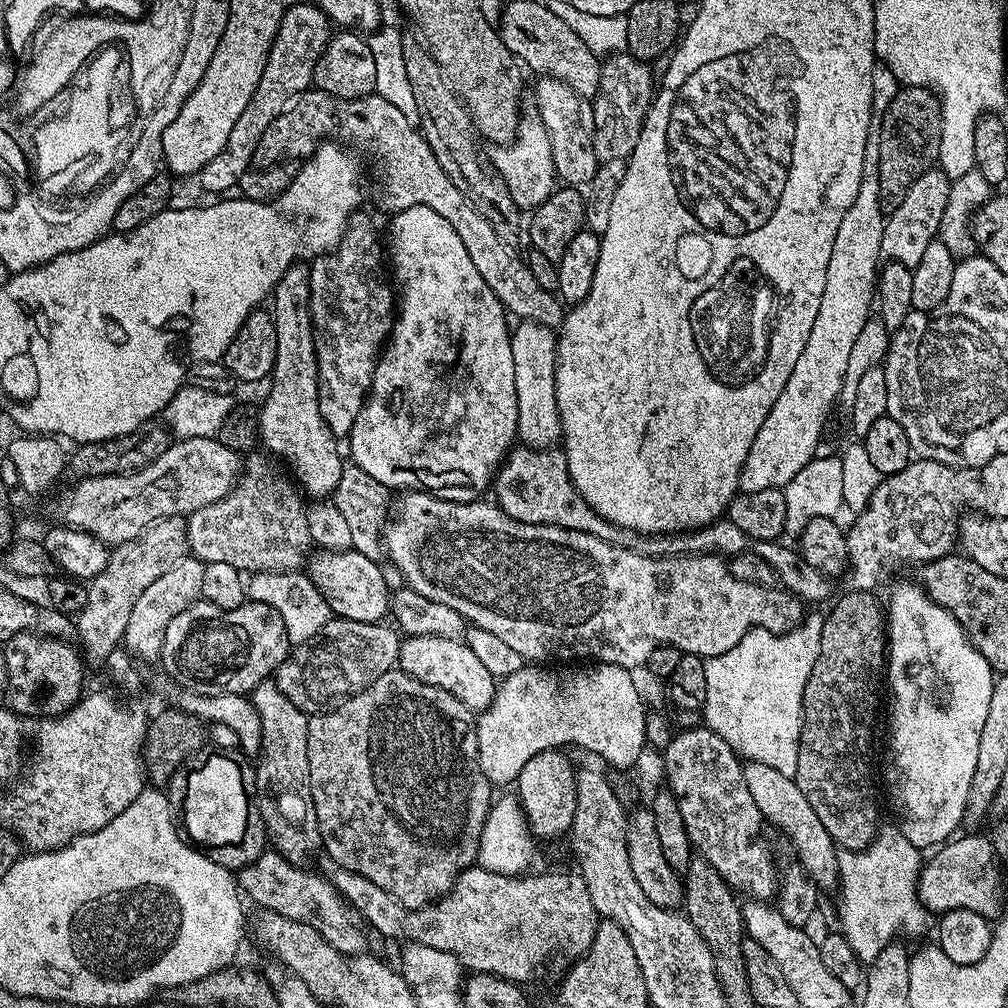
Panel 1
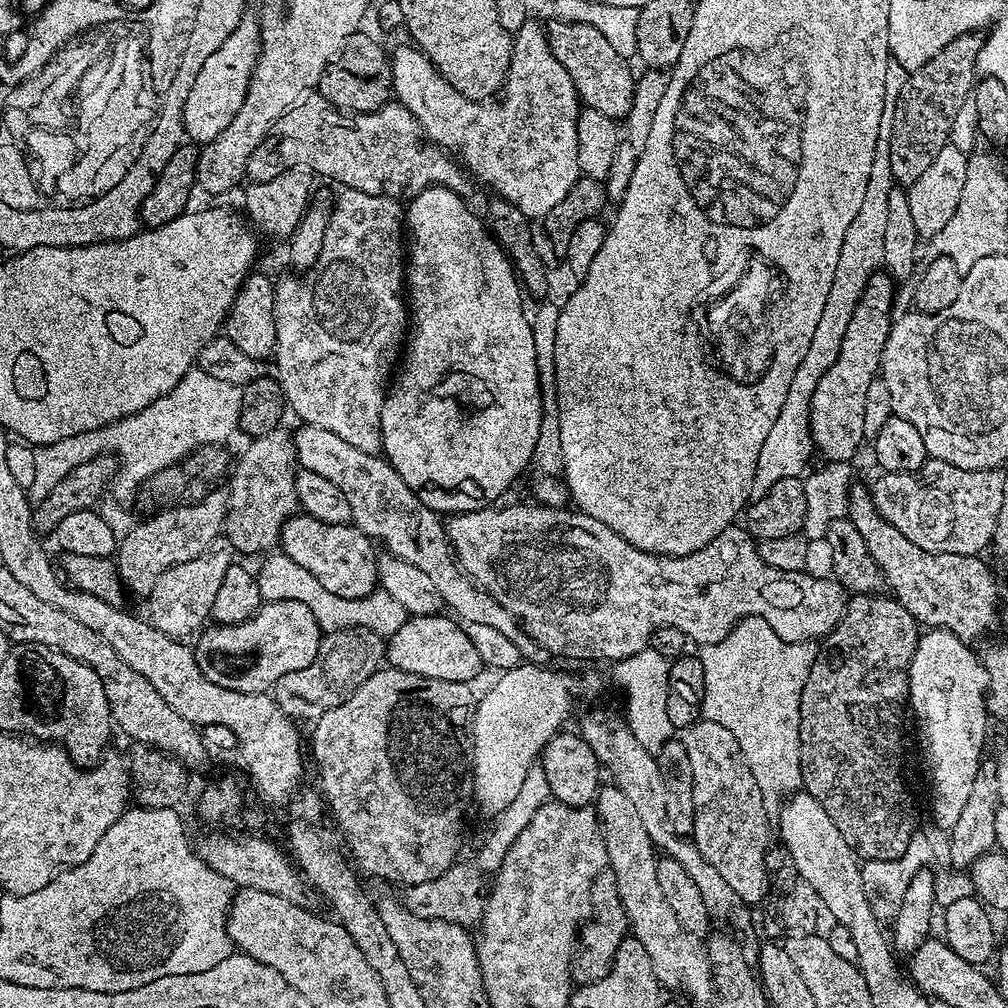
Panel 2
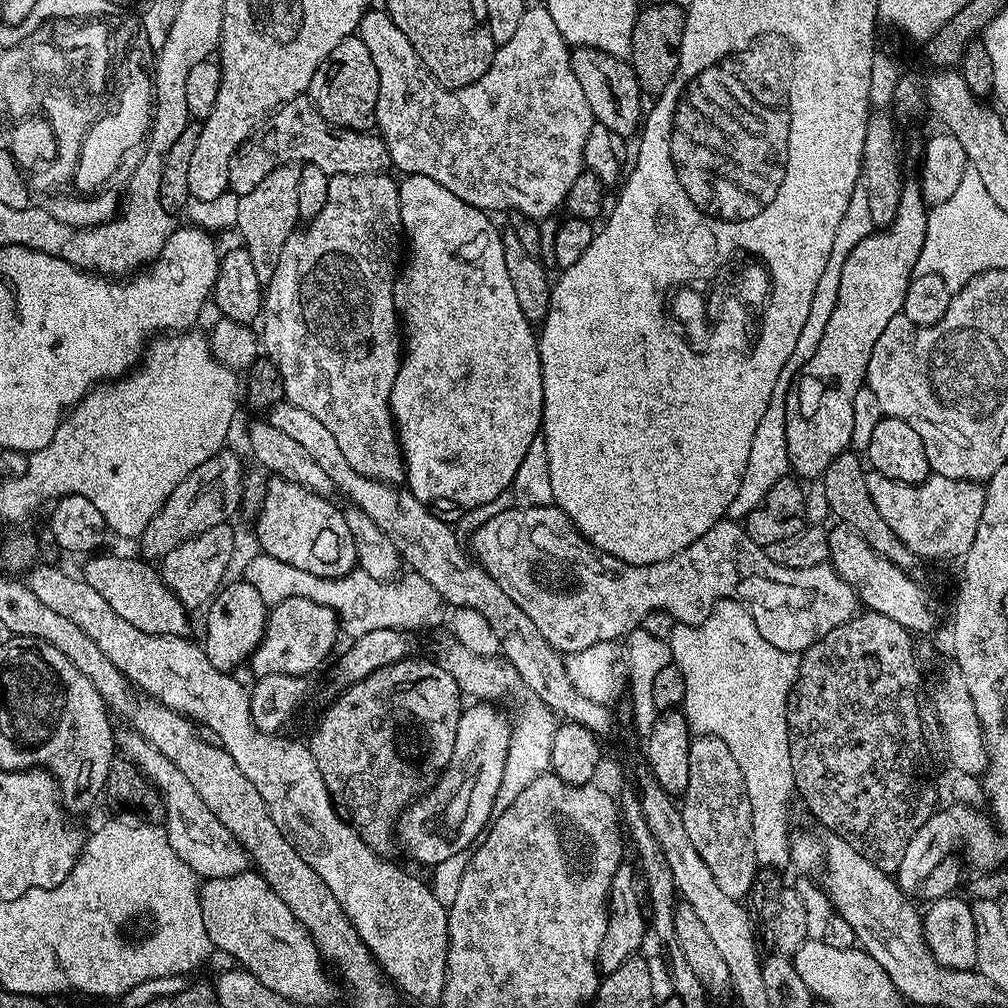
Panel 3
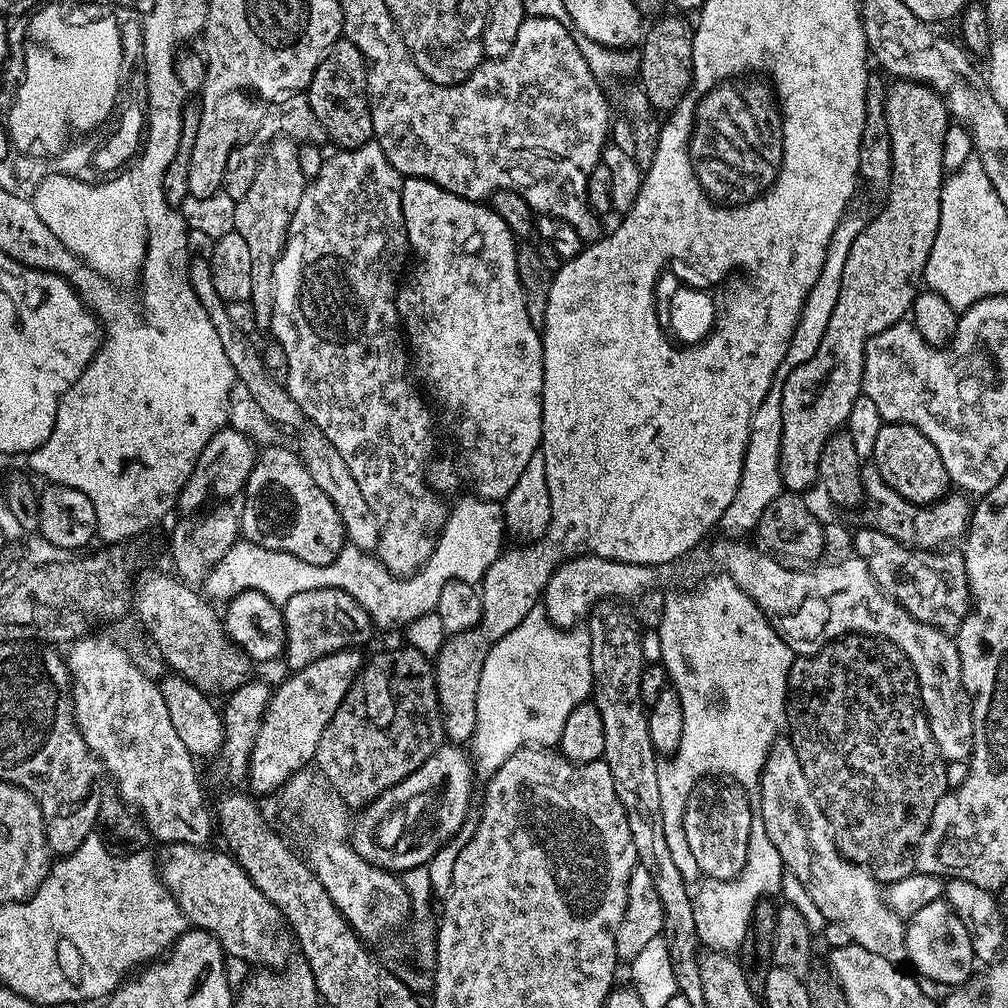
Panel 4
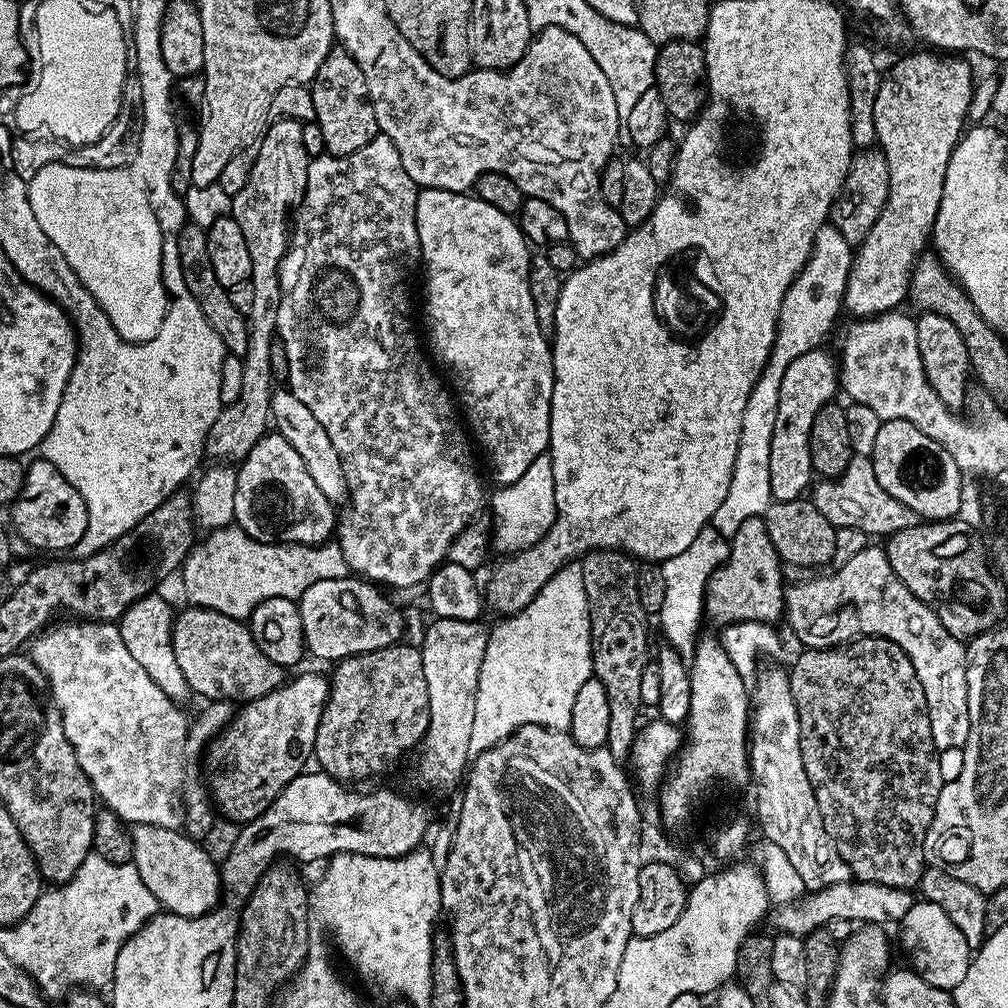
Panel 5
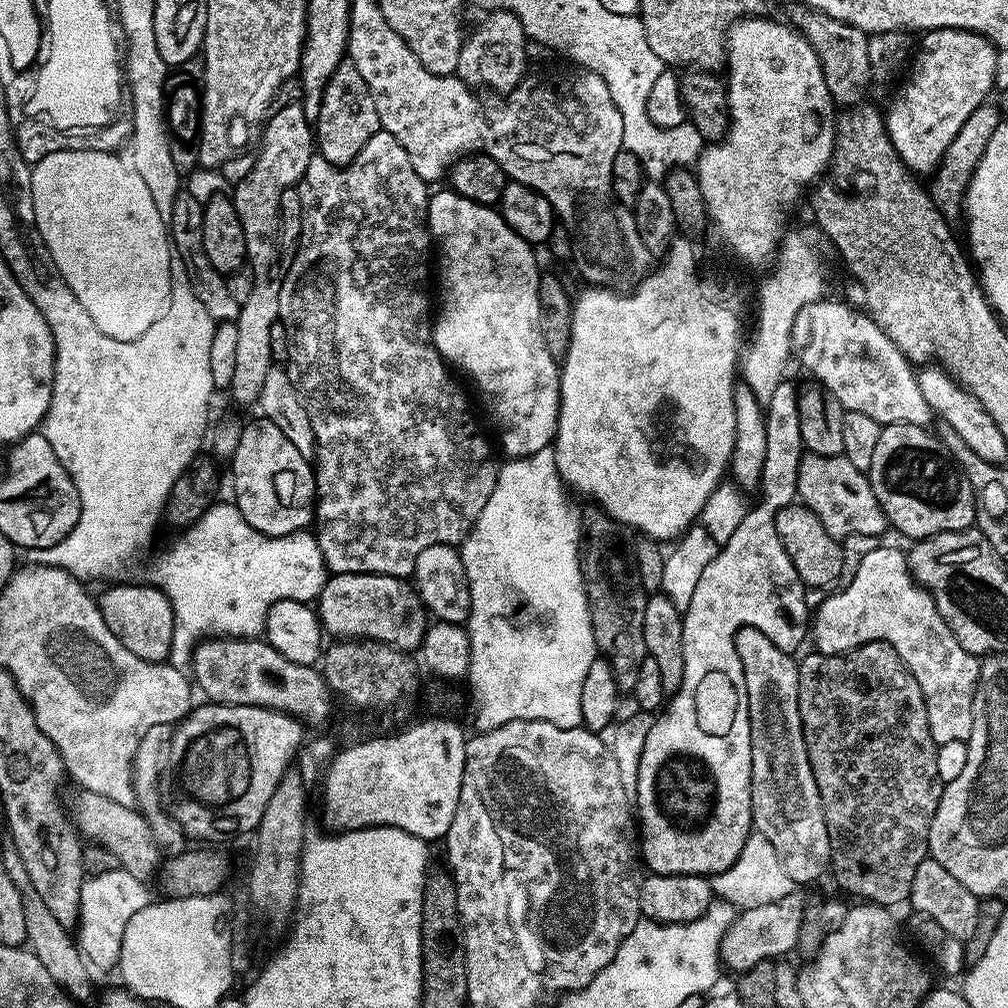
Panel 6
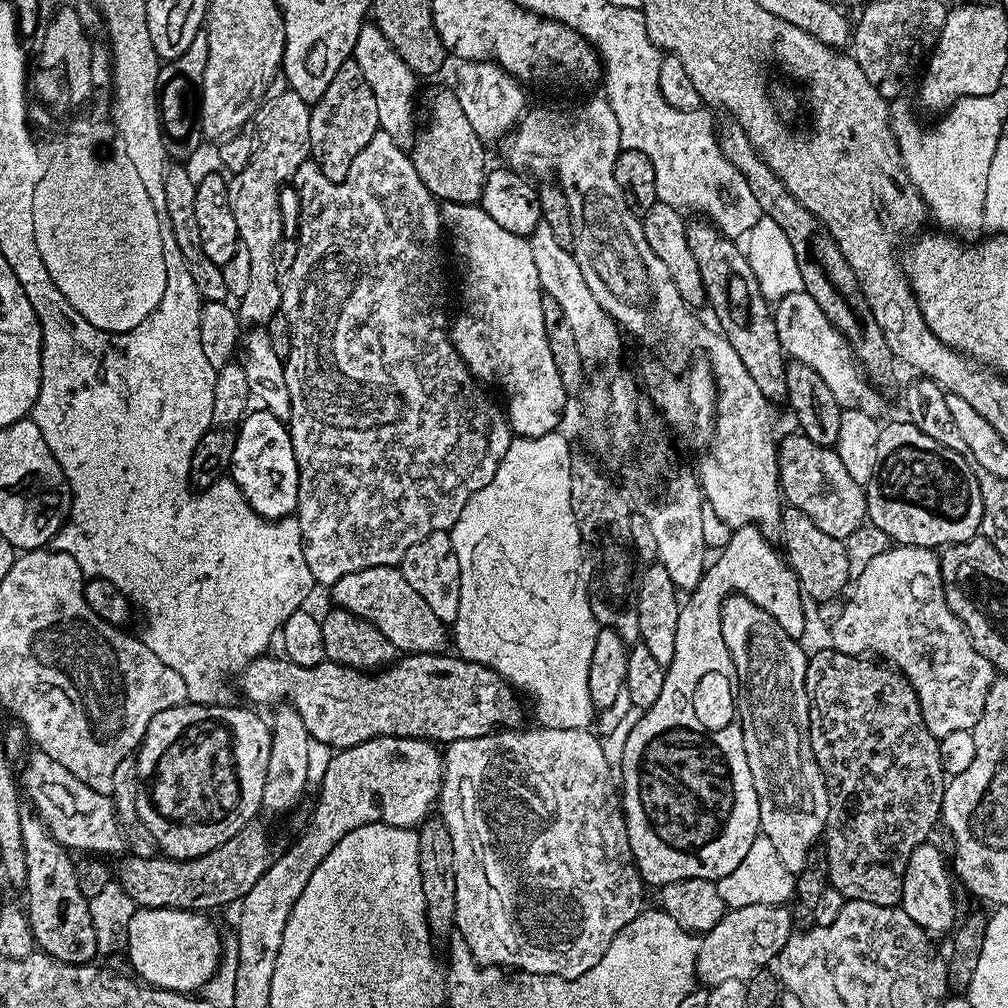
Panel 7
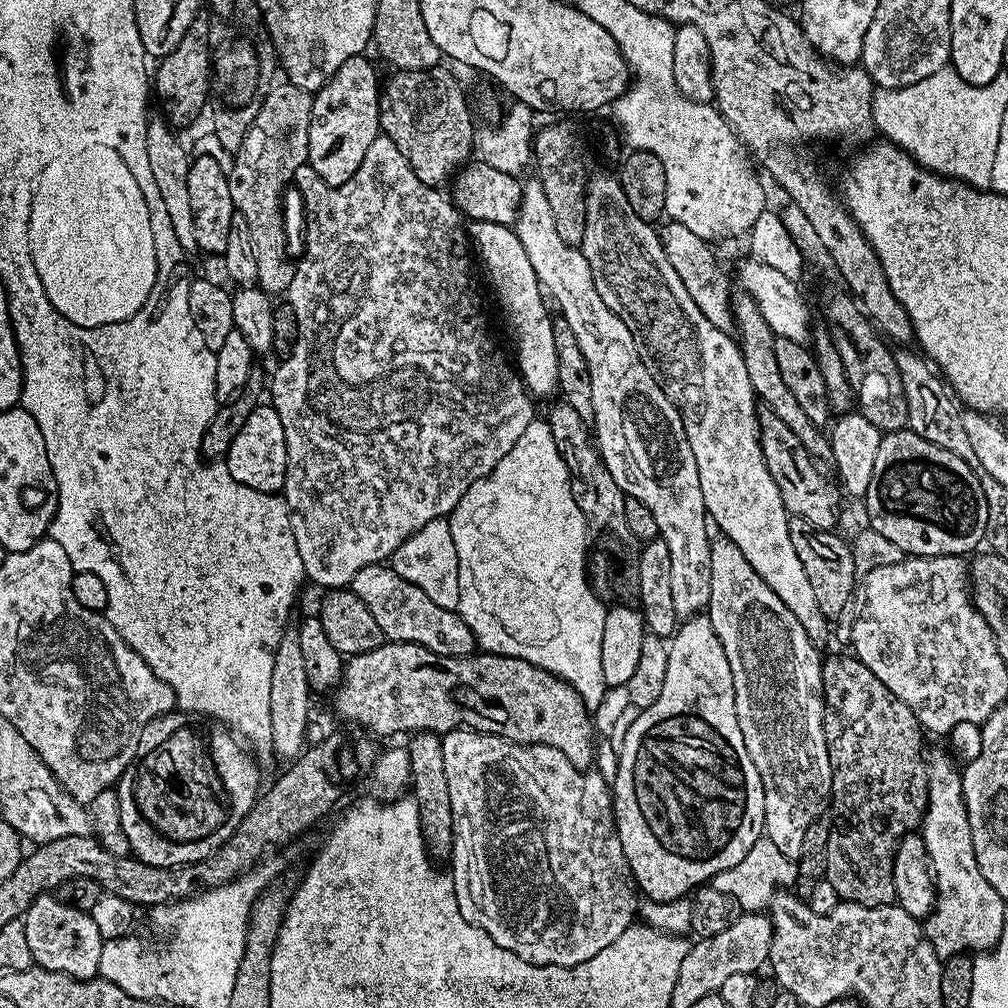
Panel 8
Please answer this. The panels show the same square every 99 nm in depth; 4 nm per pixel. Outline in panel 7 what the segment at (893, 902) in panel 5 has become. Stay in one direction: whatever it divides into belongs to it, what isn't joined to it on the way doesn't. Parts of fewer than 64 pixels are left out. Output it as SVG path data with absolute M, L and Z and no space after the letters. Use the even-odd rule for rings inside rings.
M755 904L741 908L728 908L724 917L714 926L714 930L703 933L698 950L698 958L694 962L696 980L701 985L711 986L718 982L727 982L730 978L738 978L747 982L756 972L767 969L779 957L782 946L790 939L794 931L792 913L787 907L775 904Z

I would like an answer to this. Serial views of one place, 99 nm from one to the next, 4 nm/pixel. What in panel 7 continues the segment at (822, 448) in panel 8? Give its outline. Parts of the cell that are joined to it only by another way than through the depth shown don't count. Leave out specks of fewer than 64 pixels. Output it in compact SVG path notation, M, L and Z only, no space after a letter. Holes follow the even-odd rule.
M696 218L693 220L696 221L691 221L688 224L688 241L694 258L698 258L698 272L702 274L707 307L712 307L712 312L716 315L717 322L720 323L718 325L719 331L730 342L730 346L734 346L738 358L742 358L742 363L746 366L750 378L754 378L758 390L762 390L764 397L773 405L783 405L788 398L786 390L788 364L786 363L785 350L778 342L773 305L762 294L762 286L758 286L758 278L754 278L754 270L750 270L750 262L745 249L741 245L739 248L736 245L739 243L733 237L724 235L715 224L707 219Z

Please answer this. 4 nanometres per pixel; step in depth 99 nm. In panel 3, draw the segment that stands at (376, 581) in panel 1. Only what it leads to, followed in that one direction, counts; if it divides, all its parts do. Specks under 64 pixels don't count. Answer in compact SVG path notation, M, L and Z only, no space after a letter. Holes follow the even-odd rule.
M272 476L269 481L269 484L264 488L264 501L262 501L260 504L260 513L258 513L256 516L256 540L258 543L260 543L259 551L263 553L263 555L278 558L278 562L286 562L290 566L298 566L298 570L306 570L309 571L310 574L316 574L320 576L344 576L352 569L355 569L357 567L357 562L354 541L350 536L350 529L346 524L346 518L344 516L345 513L341 511L341 509L336 509L335 506L331 504L333 501L329 499L329 497L314 494L310 490L303 488L301 484L295 484L289 480L284 480L280 476Z

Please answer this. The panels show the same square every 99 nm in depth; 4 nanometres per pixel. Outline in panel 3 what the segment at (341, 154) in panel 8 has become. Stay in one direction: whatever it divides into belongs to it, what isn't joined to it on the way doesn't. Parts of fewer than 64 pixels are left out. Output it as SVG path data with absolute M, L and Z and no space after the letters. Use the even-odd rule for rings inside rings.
M353 34L347 36L342 42L338 42L338 46L334 46L334 50L330 50L330 54L322 62L322 66L318 66L318 70L314 70L314 78L310 78L310 86L307 95L311 97L314 106L321 112L322 118L328 120L329 124L334 127L349 128L351 131L372 132L376 128L376 107L378 106L378 70L374 70L374 58L370 58L370 50L366 50L366 42L362 42L359 35Z

